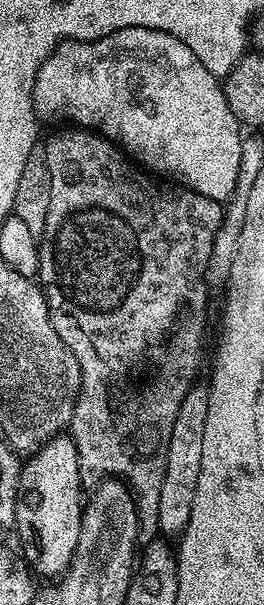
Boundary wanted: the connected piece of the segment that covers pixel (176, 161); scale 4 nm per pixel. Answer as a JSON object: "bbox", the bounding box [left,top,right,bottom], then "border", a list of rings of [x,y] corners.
{"bbox":[35,27,244,201],"border":[[[126,27],[99,39],[68,39],[60,43],[39,67],[35,110],[44,120],[68,119],[68,124],[90,129],[110,139],[144,168],[155,166],[173,173],[192,190],[226,201],[237,191],[244,136],[239,133],[241,124],[227,101],[227,92],[218,81],[216,72],[206,67],[182,39],[152,27]]]}

